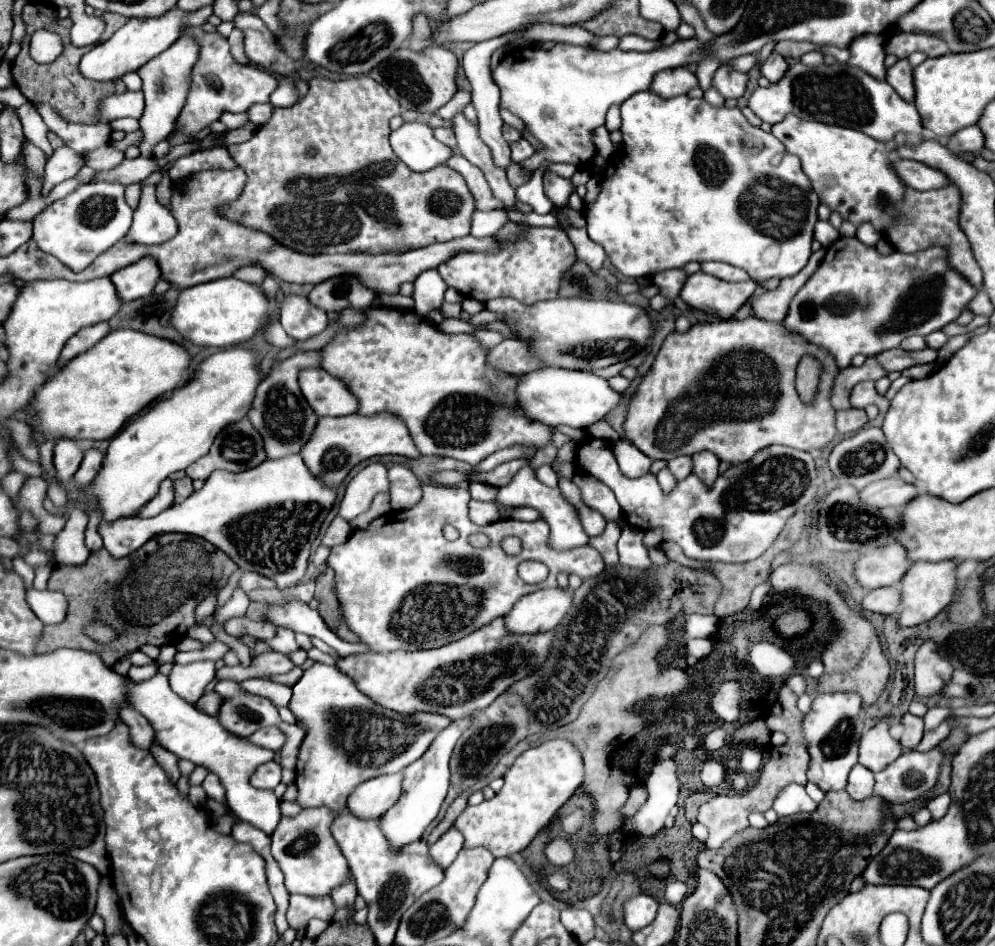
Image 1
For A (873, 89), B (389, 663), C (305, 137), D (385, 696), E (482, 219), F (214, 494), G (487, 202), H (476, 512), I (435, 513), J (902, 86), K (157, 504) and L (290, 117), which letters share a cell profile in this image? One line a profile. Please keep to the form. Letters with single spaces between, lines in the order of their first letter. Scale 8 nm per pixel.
A
B D
C L
E
F
G
H
I
J
K

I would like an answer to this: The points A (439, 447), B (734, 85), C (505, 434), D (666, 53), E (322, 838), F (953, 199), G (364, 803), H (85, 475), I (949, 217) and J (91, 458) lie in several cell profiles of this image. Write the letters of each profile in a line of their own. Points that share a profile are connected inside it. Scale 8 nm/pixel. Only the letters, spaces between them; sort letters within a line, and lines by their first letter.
A C
B
D
E
F I
G
H J

